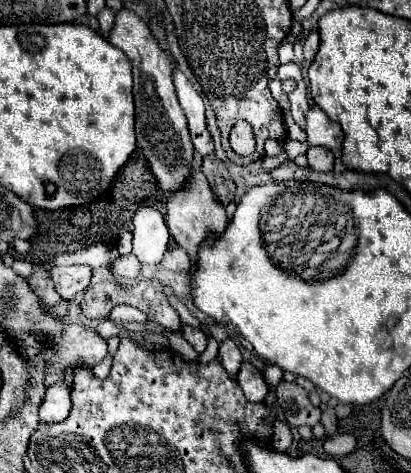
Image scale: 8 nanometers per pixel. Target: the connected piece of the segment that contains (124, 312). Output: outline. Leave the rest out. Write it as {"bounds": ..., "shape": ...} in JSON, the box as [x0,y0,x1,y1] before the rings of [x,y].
{"bounds":[111,304,147,322],"shape":[[[119,304],[119,306],[115,306],[115,308],[113,308],[113,312],[111,312],[111,320],[117,320],[117,322],[127,322],[127,320],[145,322],[145,320],[147,320],[147,314],[145,314],[145,312],[141,312],[139,308]]]}

